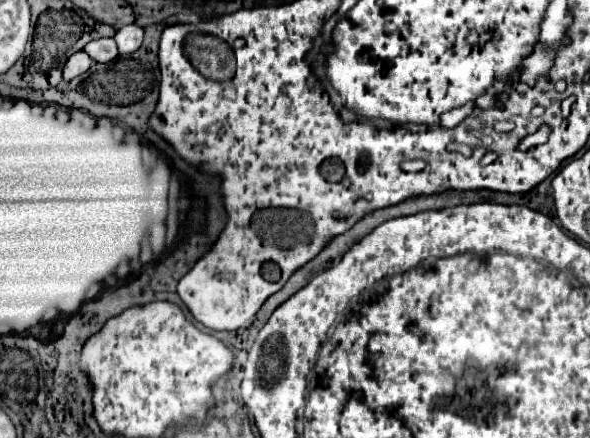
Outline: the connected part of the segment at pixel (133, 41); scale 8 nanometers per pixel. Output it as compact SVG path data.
M125 25L115 33L115 43L119 49L119 55L127 55L133 53L141 47L143 41L143 29L139 25Z

